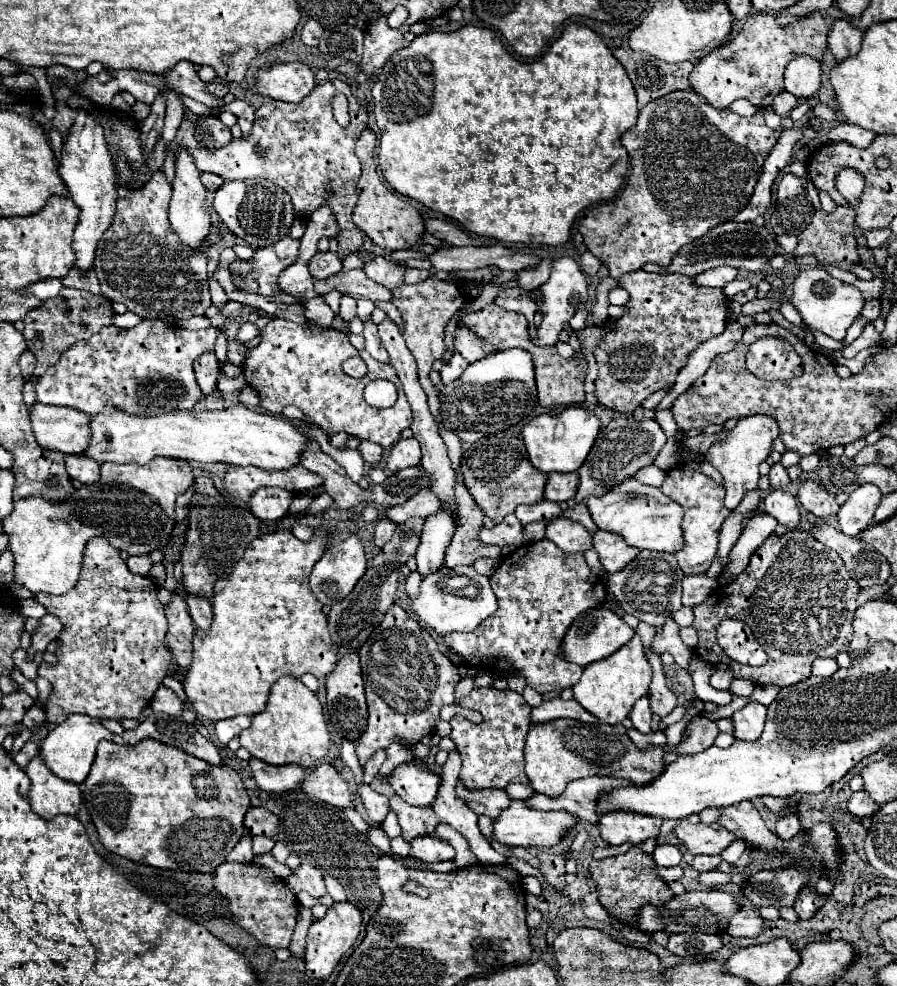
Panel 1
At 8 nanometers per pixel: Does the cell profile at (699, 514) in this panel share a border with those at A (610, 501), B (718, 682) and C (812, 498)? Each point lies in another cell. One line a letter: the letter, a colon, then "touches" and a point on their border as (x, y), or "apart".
A: touches (682, 515)
B: apart
C: apart

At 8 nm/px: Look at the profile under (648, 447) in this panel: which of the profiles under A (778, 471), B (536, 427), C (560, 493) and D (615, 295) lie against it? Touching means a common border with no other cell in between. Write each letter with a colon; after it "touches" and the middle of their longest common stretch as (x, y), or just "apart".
A: apart
B: touches (589, 450)
C: touches (577, 487)
D: apart

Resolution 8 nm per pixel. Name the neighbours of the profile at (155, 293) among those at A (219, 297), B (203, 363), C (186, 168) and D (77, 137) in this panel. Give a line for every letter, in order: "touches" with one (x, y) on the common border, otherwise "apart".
A: touches (209, 290)
B: apart
C: touches (175, 233)
D: touches (104, 232)

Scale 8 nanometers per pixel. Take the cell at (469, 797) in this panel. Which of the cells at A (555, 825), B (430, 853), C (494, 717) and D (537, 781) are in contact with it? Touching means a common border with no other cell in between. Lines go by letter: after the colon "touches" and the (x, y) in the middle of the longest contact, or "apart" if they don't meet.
A: touches (503, 810)
B: apart
C: touches (479, 788)
D: apart

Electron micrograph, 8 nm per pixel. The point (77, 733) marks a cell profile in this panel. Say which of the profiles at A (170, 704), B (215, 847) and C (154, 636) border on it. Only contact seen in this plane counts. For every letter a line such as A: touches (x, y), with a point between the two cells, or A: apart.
A: apart
B: touches (94, 757)
C: touches (74, 714)

